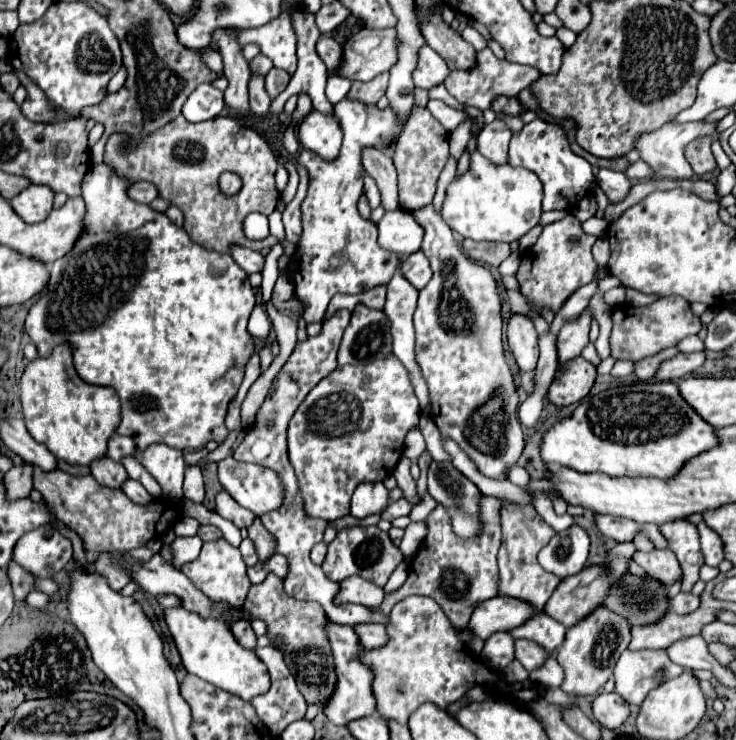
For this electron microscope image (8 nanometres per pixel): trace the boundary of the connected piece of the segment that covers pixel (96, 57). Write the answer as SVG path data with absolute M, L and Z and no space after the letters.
M52 2L50 8L32 24L20 24L8 42L8 60L46 94L52 108L64 110L70 118L80 114L82 108L100 104L106 96L106 86L110 78L122 68L122 54L116 34L112 34L108 20L94 12L90 6L80 2Z

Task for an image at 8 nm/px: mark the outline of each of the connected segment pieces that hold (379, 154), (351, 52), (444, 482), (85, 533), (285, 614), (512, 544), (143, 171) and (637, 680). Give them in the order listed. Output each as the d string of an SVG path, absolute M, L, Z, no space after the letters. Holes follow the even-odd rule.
M364 148L362 154L362 168L366 174L370 174L382 194L382 206L386 210L398 208L398 180L396 180L396 168L388 154L376 148Z
M368 30L354 32L344 42L344 62L332 74L348 80L372 80L396 64L396 30Z
M432 462L428 472L428 492L436 502L448 508L454 532L460 538L470 538L480 532L478 500L482 494L468 478L464 478L464 474L456 474L454 466Z
M34 466L34 488L42 492L56 518L78 532L88 552L124 552L146 546L150 540L162 536L166 528L180 520L180 508L174 502L168 502L168 498L158 496L148 504L136 504L122 490L108 490L92 476L78 478L62 470L46 474Z
M268 574L262 584L250 588L244 608L250 610L254 618L266 622L268 636L284 654L284 662L290 674L296 678L298 690L302 692L306 702L324 708L326 698L332 696L332 690L336 688L334 658L328 642L328 630L324 630L324 622L328 622L324 608L318 602L302 602L284 594L282 578L278 578L276 574Z
M506 504L502 508L502 546L498 552L498 594L500 596L512 596L520 598L524 602L530 602L536 606L536 610L542 610L550 594L556 590L560 578L556 578L552 572L546 572L538 564L538 552L556 536L556 530L548 526L538 512L532 506L522 504Z
M180 114L160 130L148 134L148 138L136 142L128 154L120 154L120 146L124 146L124 138L120 138L120 134L112 134L106 144L104 162L112 166L116 174L132 182L154 182L160 196L184 212L184 230L196 244L224 254L230 252L232 246L244 246L260 252L262 248L278 242L276 236L252 242L242 230L242 222L250 212L272 214L278 202L274 186L274 172L278 168L276 156L268 142L246 124L228 116L192 124ZM226 170L240 174L244 180L244 186L236 196L224 196L218 190L218 176Z
M624 650L620 660L614 666L614 678L616 678L616 692L630 704L640 706L650 690L666 682L668 674L682 674L682 666L674 666L674 662L668 658L666 650Z

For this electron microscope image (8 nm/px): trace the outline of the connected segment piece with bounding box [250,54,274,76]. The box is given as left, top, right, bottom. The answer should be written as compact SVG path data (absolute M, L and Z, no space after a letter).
M264 54L256 56L256 58L250 62L250 68L260 70L260 72L262 72L262 76L266 76L266 74L268 74L268 70L270 70L272 66L274 66L274 64L272 64L272 60L270 60L268 56L264 56Z

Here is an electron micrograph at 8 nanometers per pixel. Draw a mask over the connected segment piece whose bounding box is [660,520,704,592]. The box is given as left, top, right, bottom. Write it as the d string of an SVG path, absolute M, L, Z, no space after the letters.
M684 520L684 522L668 522L660 526L660 532L668 540L670 550L676 554L684 578L682 578L682 592L690 592L692 584L700 578L700 566L704 564L704 556L700 550L700 534L696 524Z

